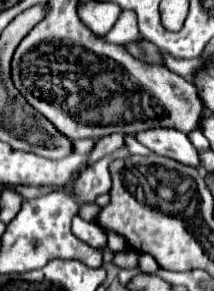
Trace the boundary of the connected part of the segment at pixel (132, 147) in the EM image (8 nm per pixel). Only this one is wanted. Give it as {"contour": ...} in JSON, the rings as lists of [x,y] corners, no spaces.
{"contour":[[[127,135],[125,145],[128,147],[131,154],[139,154],[144,156],[152,154],[152,152],[147,147],[140,144],[134,136]]]}

